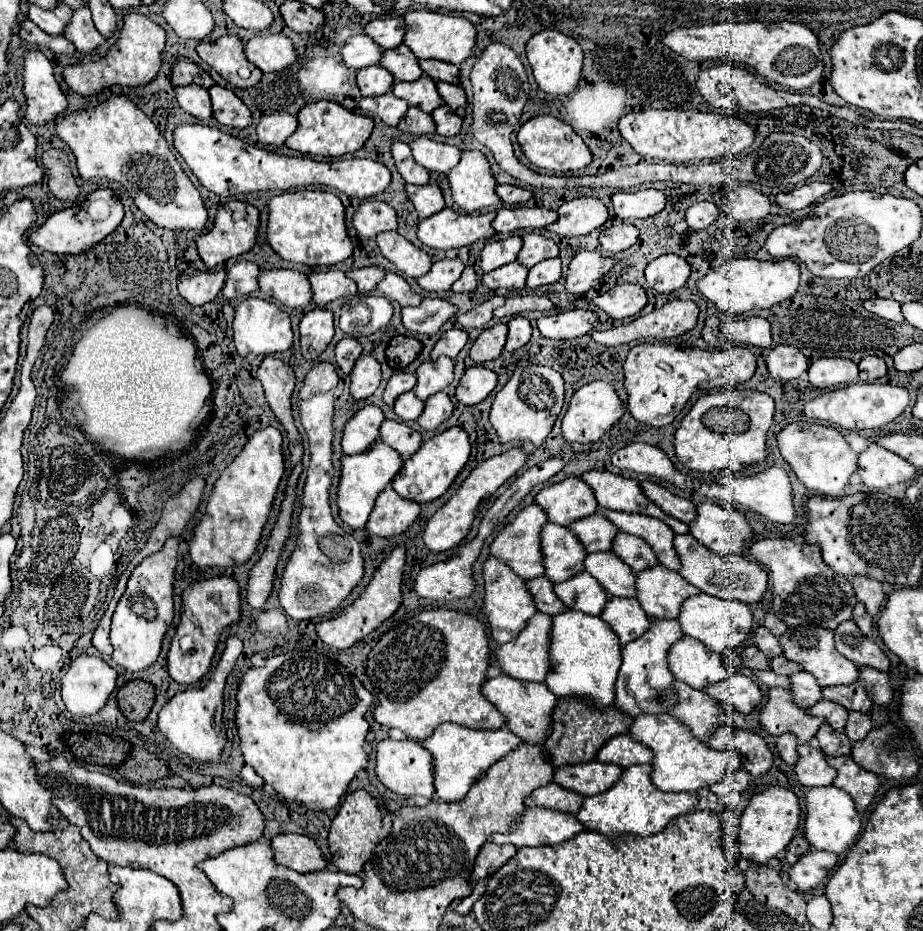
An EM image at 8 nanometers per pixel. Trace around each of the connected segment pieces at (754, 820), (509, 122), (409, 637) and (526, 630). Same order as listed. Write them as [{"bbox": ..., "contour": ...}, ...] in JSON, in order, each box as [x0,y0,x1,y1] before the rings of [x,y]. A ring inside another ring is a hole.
[{"bbox":[739,787,799,865],"contour":[[[769,787],[751,797],[749,805],[741,815],[741,841],[739,841],[739,855],[751,863],[765,865],[771,857],[777,857],[789,841],[795,837],[799,825],[799,801],[793,791],[785,787]]]},{"bbox":[471,43,567,187],"contour":[[[491,43],[489,47],[485,47],[481,55],[475,59],[475,65],[471,69],[471,85],[473,85],[473,135],[493,153],[499,167],[507,171],[511,177],[515,177],[519,183],[529,187],[567,187],[567,177],[539,175],[529,167],[521,165],[513,155],[509,135],[519,123],[521,111],[529,97],[527,73],[515,51],[503,43]]]},{"bbox":[365,609,505,741],"contour":[[[447,609],[421,611],[419,615],[389,629],[367,655],[365,673],[373,685],[373,695],[377,697],[373,719],[387,729],[397,727],[409,739],[419,741],[425,741],[433,733],[433,729],[445,721],[469,729],[501,729],[505,725],[505,717],[501,717],[501,713],[481,693],[489,661],[487,645],[489,639],[483,623],[479,623],[471,615]]]},{"bbox":[495,613,551,681],"contour":[[[535,613],[513,641],[495,651],[501,671],[521,681],[545,681],[549,673],[549,627],[551,617]]]}]

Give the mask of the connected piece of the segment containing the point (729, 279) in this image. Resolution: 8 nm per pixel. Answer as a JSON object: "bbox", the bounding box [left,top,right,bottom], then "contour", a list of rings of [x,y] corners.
{"bbox":[697,259,799,315],"contour":[[[733,259],[719,269],[709,271],[697,289],[715,303],[727,315],[743,315],[753,309],[769,309],[795,295],[799,287],[799,265],[791,259],[785,261],[757,261],[757,259]]]}

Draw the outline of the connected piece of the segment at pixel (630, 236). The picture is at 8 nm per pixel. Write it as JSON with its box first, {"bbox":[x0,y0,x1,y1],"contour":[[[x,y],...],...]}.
{"bbox":[599,223,637,253],"contour":[[[619,223],[619,225],[613,225],[609,229],[605,229],[599,237],[601,245],[605,251],[609,253],[619,253],[619,251],[625,251],[629,249],[635,241],[637,241],[637,227],[631,225],[631,223]]]}

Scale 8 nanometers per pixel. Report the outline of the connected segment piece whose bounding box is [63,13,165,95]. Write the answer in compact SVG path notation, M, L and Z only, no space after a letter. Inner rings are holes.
M125 13L121 35L117 43L107 51L107 55L97 61L67 65L63 69L63 79L79 95L93 95L103 87L111 85L127 85L127 87L145 85L153 81L155 75L159 73L163 47L165 47L165 31L157 23L153 23L149 17L141 13Z

